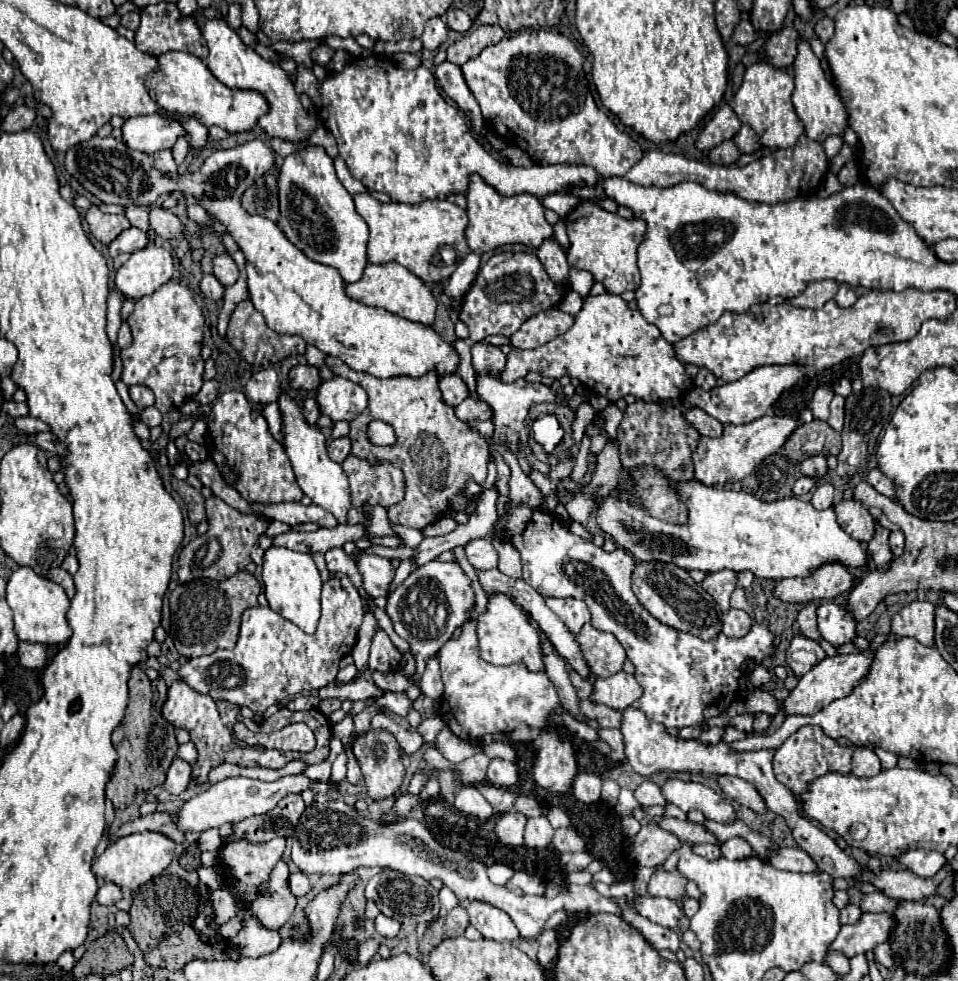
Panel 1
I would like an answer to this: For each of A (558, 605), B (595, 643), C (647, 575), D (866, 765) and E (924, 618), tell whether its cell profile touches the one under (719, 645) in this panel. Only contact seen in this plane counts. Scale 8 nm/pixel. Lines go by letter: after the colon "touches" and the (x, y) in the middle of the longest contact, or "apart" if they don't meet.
A: touches (576, 598)
B: touches (613, 635)
C: touches (658, 619)
D: apart
E: apart

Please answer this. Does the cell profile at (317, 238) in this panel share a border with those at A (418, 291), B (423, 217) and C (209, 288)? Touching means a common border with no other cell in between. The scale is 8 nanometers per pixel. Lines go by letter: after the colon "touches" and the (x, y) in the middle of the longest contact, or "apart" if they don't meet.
A: touches (360, 277)
B: touches (366, 224)
C: apart

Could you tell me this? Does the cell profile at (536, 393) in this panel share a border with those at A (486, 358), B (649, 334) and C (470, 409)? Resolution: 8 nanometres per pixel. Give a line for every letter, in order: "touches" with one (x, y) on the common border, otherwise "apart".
A: touches (487, 374)
B: touches (509, 382)
C: touches (488, 404)

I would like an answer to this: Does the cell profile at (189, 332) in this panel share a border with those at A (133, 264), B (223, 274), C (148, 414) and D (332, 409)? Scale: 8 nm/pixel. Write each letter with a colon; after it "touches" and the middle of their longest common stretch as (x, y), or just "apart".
A: touches (154, 291)
B: apart
C: touches (159, 410)
D: apart

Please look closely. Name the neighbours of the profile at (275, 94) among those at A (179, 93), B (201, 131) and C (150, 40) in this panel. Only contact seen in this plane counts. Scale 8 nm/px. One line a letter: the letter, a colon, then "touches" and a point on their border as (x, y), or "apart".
A: touches (239, 89)
B: apart
C: touches (205, 43)

